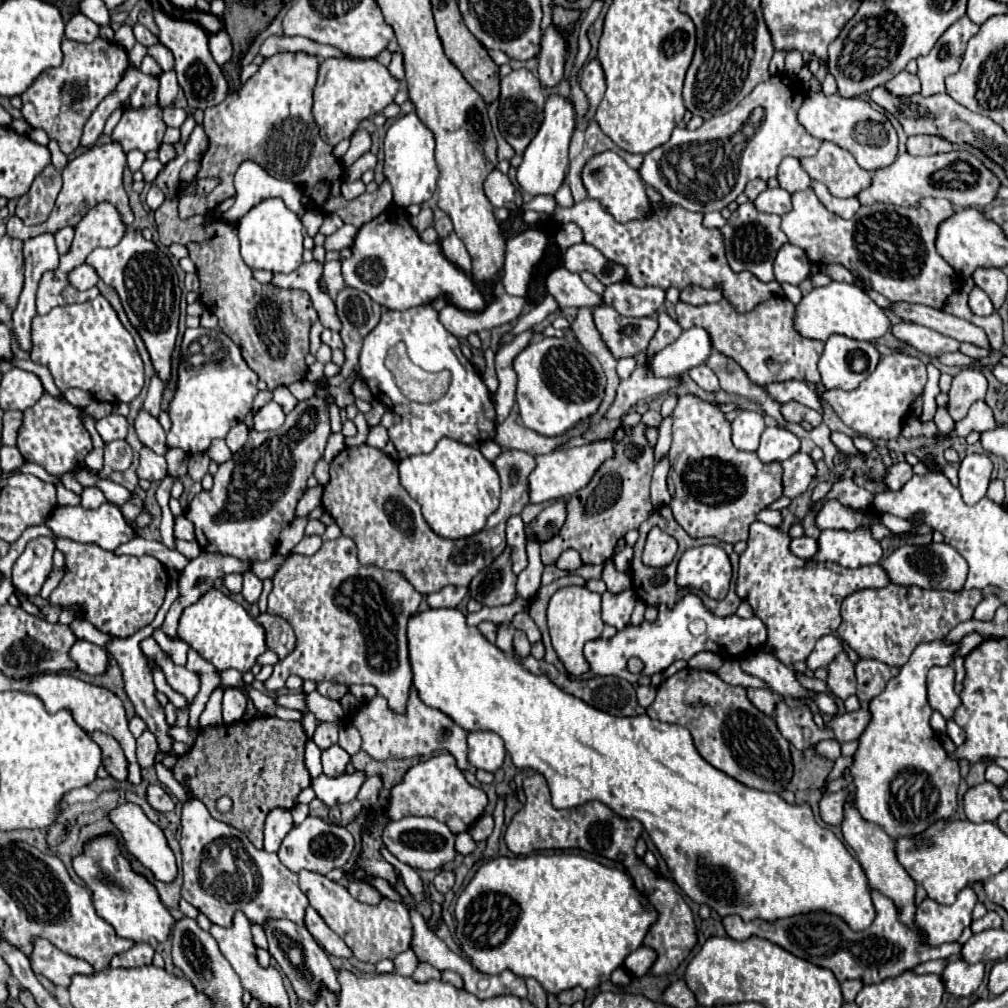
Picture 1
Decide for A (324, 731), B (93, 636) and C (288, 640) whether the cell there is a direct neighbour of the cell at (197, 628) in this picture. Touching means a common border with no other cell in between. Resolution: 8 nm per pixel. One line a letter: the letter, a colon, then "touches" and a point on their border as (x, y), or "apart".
A: apart
B: apart
C: touches (264, 632)

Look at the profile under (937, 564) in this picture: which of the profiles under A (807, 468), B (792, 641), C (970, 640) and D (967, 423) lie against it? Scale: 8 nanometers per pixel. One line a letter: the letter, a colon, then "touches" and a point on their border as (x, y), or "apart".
A: apart
B: touches (886, 572)
C: apart
D: apart

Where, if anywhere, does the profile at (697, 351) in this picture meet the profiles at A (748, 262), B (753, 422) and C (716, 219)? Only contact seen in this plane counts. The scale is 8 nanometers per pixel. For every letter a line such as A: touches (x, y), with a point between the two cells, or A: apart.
A: apart
B: apart
C: apart

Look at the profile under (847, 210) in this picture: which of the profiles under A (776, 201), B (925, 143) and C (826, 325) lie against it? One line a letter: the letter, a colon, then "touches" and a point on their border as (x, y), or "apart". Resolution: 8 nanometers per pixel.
A: apart
B: apart
C: apart

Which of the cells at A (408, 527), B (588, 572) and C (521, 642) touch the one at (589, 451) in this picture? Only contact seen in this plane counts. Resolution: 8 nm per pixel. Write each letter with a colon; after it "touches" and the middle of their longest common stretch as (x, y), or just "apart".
A: touches (527, 480)
B: apart
C: apart

